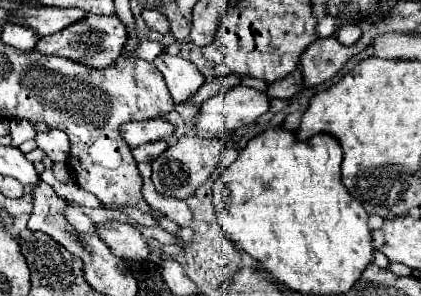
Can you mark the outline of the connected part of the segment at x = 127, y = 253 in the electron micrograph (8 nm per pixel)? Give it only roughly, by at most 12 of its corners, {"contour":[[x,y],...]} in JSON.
{"contour":[[123,221],[95,225],[113,255],[145,261],[147,241]]}

